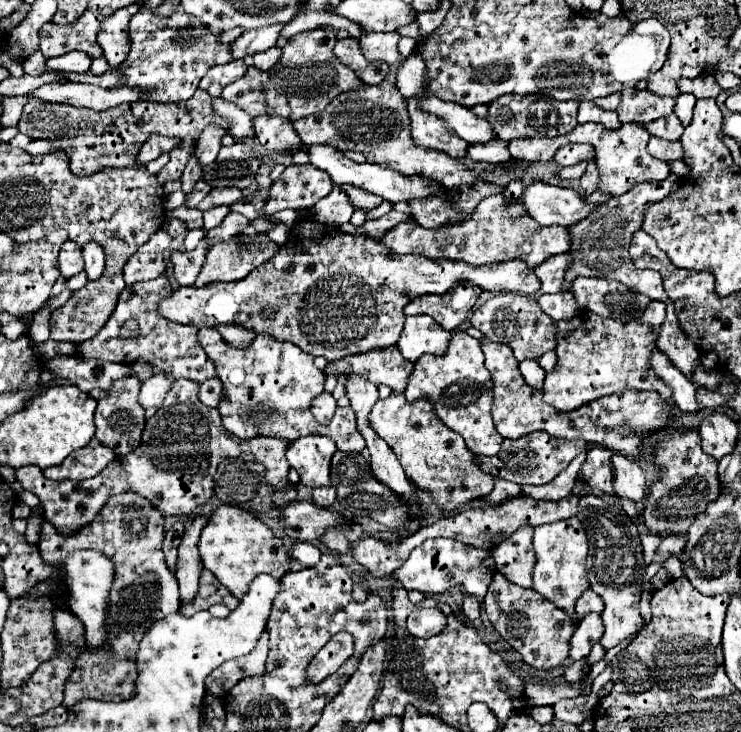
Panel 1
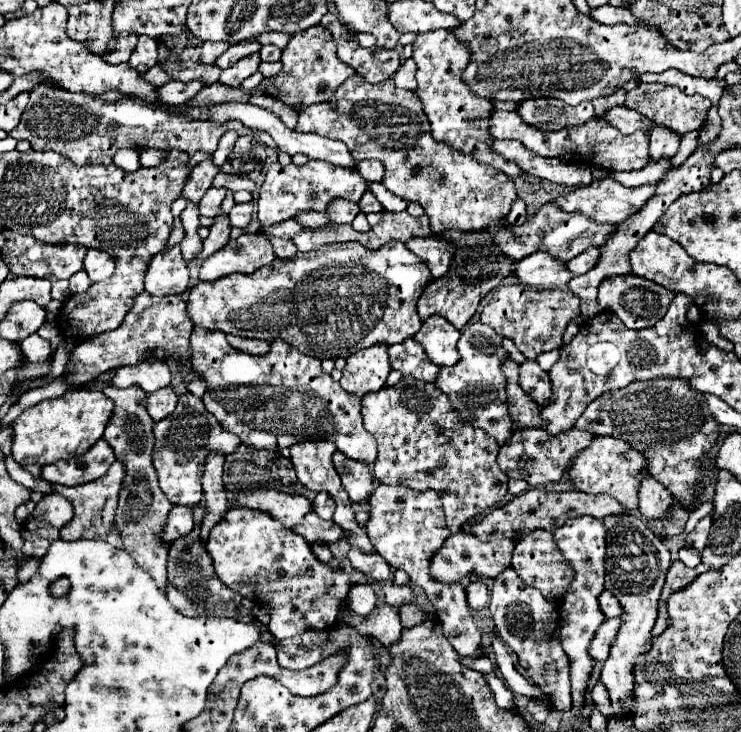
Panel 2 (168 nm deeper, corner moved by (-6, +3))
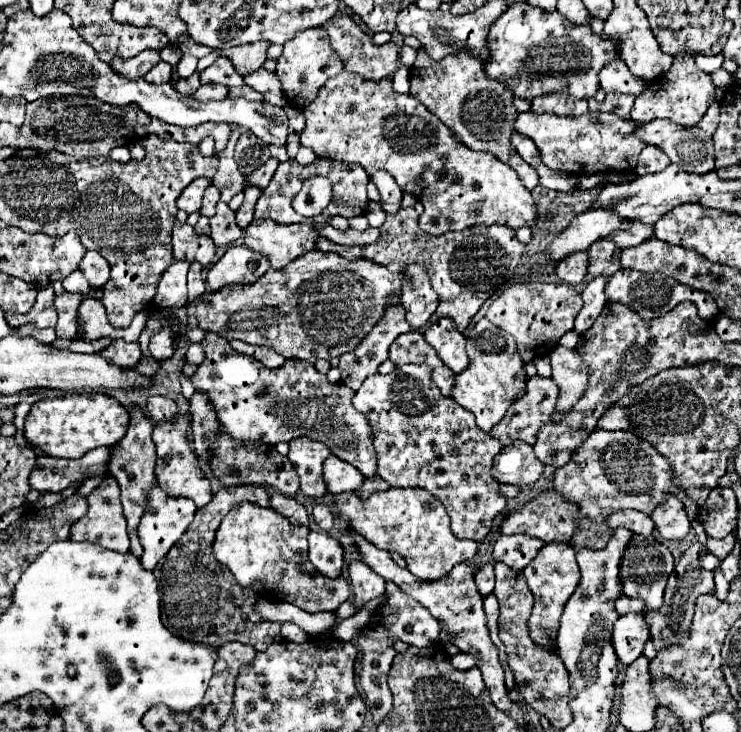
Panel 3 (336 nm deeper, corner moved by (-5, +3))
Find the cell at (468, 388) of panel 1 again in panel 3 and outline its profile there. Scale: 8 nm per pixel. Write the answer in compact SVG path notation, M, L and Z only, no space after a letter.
M485 317L475 327L467 329L465 337L471 365L469 369L457 375L453 401L457 401L463 409L471 411L475 415L475 423L479 425L479 429L489 433L491 427L495 427L503 419L509 405L525 395L527 375L523 369L523 359L517 353L515 339L507 331L495 327Z

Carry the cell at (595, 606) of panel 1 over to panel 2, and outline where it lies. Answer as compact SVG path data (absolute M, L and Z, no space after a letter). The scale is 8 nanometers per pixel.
M604 589L604 593L600 593L598 603L600 603L600 609L602 609L602 613L604 613L606 617L618 617L618 615L622 613L622 607L620 607L620 603L616 601L616 597L614 597L610 591L606 591L606 589Z

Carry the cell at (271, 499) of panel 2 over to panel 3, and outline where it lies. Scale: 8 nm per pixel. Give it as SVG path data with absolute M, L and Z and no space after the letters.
M241 485L241 487L221 487L211 503L207 507L197 509L195 519L191 523L191 529L187 529L187 533L183 533L183 537L171 547L171 551L167 553L167 557L163 557L163 561L159 561L159 565L155 567L155 577L159 581L159 589L161 589L161 617L163 617L163 625L167 625L167 629L171 629L171 633L175 633L175 637L187 637L189 641L203 641L209 645L223 645L227 641L239 641L245 645L255 647L257 651L267 649L271 643L275 641L283 641L281 639L281 625L261 619L261 615L255 613L255 603L259 599L259 595L253 589L247 589L243 585L239 585L235 581L235 577L231 577L231 571L223 565L219 565L219 561L213 555L213 541L215 541L215 531L219 529L223 517L233 509L233 505L239 505L241 501L249 501L261 507L269 507L269 495L265 487L251 487L251 485Z

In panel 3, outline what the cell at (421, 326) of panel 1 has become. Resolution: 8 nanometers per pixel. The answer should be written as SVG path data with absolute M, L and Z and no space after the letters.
M441 319L427 327L423 333L427 343L437 351L441 361L453 371L463 373L469 365L469 357L465 351L465 337L457 331L455 323L451 319Z

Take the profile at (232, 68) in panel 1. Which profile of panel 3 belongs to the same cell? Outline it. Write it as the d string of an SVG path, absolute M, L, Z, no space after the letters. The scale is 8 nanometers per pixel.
M265 41L251 43L251 45L239 45L239 47L231 47L231 49L223 49L221 55L231 59L233 67L237 69L239 75L247 75L247 73L263 67L269 45L271 43L265 43Z

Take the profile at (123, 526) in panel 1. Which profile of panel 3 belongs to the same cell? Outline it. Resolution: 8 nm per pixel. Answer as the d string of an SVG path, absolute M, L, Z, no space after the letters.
M131 407L129 429L127 429L125 437L111 449L113 457L109 463L109 473L117 479L117 483L121 487L121 503L123 503L123 513L127 519L127 531L131 537L131 553L135 557L141 557L141 553L143 553L139 537L137 537L137 525L145 511L145 493L157 483L155 481L155 457L157 455L155 455L155 445L151 441L151 433L153 433L151 419L147 419L139 407Z

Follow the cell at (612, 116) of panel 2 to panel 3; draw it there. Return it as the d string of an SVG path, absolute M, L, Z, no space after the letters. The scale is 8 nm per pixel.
M651 121L651 123L643 123L635 135L639 139L643 139L645 143L649 145L655 145L659 149L663 149L669 159L673 163L677 163L683 171L689 171L689 173L709 173L715 169L715 151L713 151L713 139L711 135L707 135L703 129L699 127L681 127L681 125L673 125L671 121Z

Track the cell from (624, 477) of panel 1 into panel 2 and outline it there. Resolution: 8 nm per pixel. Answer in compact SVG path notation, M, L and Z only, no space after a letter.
M644 475L638 489L638 501L640 501L638 509L646 519L660 519L666 515L670 507L672 495L656 479L652 479L650 475Z

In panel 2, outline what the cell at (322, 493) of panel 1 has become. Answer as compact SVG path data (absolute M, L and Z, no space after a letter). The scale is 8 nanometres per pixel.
M318 493L314 499L314 513L322 519L332 519L332 513L336 509L336 501L332 501L332 497L328 497L326 493Z

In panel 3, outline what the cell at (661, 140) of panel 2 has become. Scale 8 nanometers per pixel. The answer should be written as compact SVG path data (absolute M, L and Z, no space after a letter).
M647 145L641 155L639 155L639 163L637 163L637 169L635 173L637 175L647 175L647 173L657 173L657 171L663 171L667 165L669 165L669 157L655 145Z

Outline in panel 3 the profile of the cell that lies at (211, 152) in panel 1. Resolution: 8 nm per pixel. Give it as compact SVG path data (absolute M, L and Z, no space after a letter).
M195 179L177 199L177 207L183 209L185 213L193 213L201 209L201 199L203 199L203 191L207 189L209 181L207 179Z

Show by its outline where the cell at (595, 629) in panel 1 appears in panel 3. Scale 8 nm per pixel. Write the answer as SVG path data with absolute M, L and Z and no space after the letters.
M629 613L617 619L613 627L613 647L623 665L633 663L641 653L645 643L649 641L649 625L645 615Z

